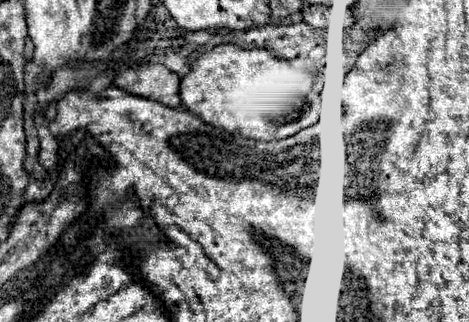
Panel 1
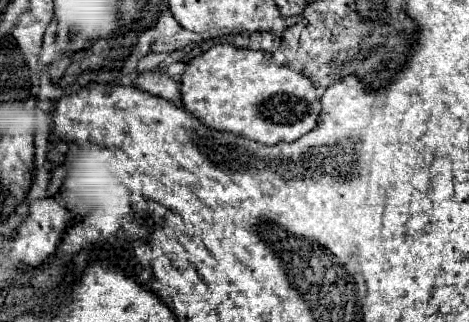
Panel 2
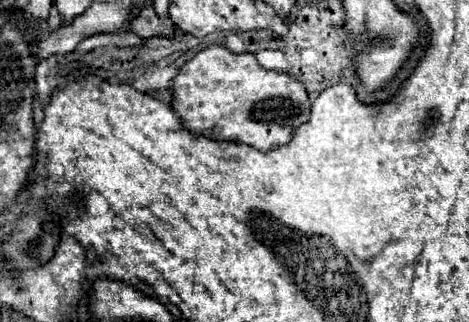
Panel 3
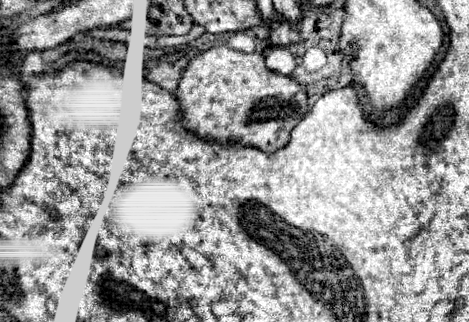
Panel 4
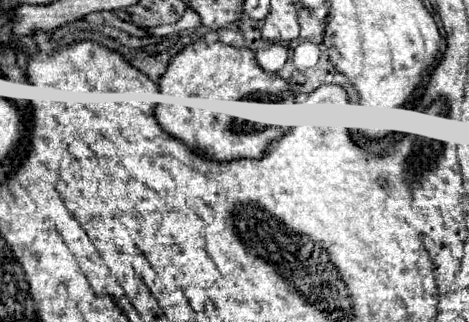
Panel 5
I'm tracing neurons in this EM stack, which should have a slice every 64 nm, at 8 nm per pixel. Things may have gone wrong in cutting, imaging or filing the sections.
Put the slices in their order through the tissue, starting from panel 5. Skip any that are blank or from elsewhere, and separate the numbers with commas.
5, 4, 3, 2, 1

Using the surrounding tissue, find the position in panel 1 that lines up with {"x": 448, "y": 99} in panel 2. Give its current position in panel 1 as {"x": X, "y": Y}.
{"x": 464, "y": 100}

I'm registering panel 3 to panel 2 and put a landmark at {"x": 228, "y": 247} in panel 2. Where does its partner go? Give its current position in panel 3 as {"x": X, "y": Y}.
{"x": 232, "y": 249}

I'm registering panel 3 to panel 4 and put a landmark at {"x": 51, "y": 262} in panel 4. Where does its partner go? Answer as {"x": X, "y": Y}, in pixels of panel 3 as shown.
{"x": 63, "y": 272}

